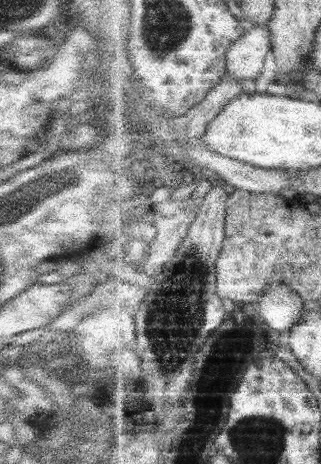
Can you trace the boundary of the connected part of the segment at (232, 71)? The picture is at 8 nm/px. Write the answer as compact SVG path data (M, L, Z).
M254 25L239 38L228 52L227 74L235 80L254 82L262 76L266 56L272 51L272 37L269 25Z

